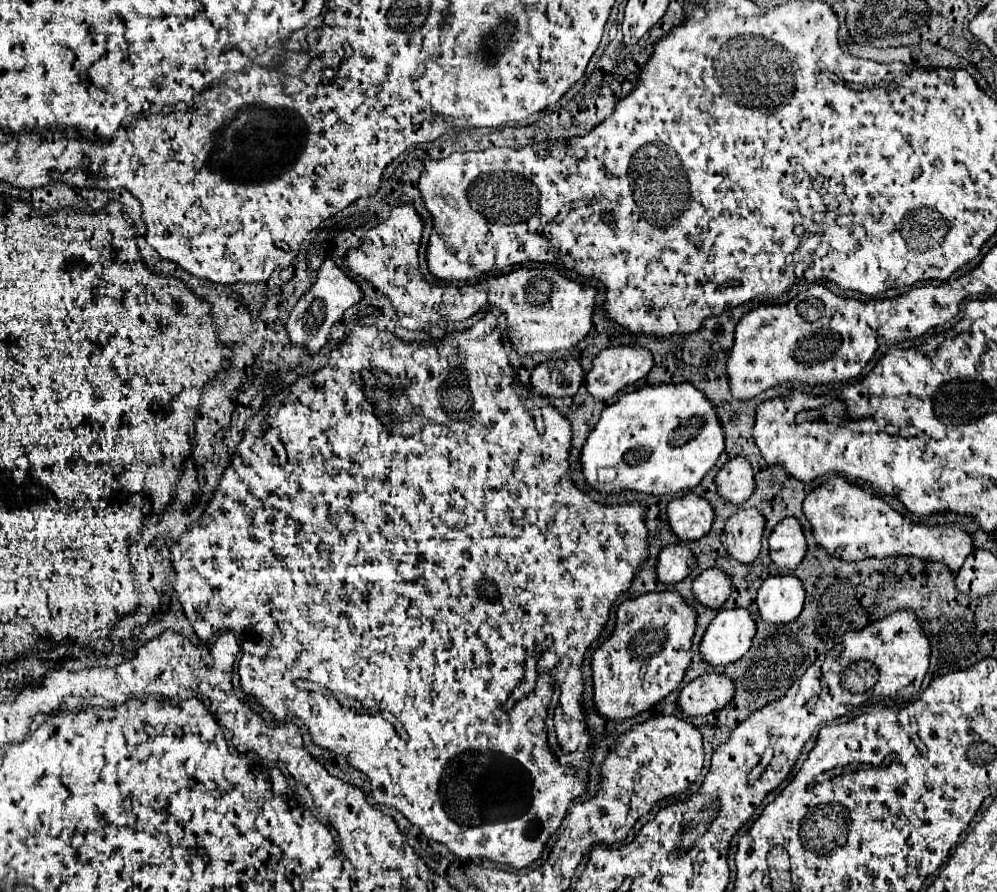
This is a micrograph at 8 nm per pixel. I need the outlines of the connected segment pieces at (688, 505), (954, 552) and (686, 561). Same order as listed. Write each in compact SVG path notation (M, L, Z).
M697 495L673 499L667 505L667 523L679 541L701 539L711 529L713 509Z
M829 477L813 489L803 501L803 513L811 523L817 545L829 557L843 561L861 561L865 557L917 557L921 561L939 561L955 575L969 553L973 553L971 537L959 527L911 525L909 519L903 519L883 499L843 477Z
M679 543L679 545L669 545L661 549L657 557L657 581L663 585L675 585L683 581L691 571L695 569L693 553Z

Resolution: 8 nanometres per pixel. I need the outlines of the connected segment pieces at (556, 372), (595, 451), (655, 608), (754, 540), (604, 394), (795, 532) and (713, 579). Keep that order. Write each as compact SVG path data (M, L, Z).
M577 359L545 361L531 373L531 387L547 397L573 397L583 383L583 369Z
M681 383L641 387L637 391L621 395L617 403L603 409L601 419L585 439L579 463L587 485L601 495L617 497L633 491L653 497L677 497L701 483L705 473L717 463L723 447L723 433L713 413L713 407L693 385Z
M675 591L625 599L617 607L615 631L595 649L591 659L595 711L609 721L625 721L651 709L677 689L691 661L689 649L695 633L695 617L695 609Z
M739 509L733 513L723 529L721 541L729 557L741 563L753 563L761 551L765 519L757 509Z
M609 347L601 351L593 369L585 375L585 389L597 401L607 401L623 387L643 379L653 367L649 351L633 347Z
M795 517L783 519L769 535L769 555L779 569L793 571L805 557L807 543Z
M707 569L693 581L693 597L709 607L709 609L721 609L721 605L727 601L731 593L729 579L719 569Z

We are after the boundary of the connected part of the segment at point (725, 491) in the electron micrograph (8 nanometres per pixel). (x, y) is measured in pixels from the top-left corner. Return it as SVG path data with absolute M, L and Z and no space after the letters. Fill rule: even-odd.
M733 457L731 461L727 461L715 477L715 487L717 495L723 501L733 505L743 505L755 489L753 471L749 469L745 457Z

